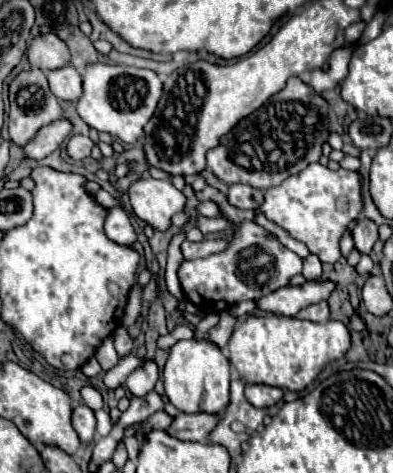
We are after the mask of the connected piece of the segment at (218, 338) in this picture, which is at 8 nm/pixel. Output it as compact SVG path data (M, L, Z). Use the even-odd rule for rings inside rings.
M224 310L224 312L220 312L218 324L208 332L208 338L210 338L216 346L224 348L224 344L226 344L226 342L230 340L230 336L232 336L234 326L236 326L236 316L232 316L230 310Z

